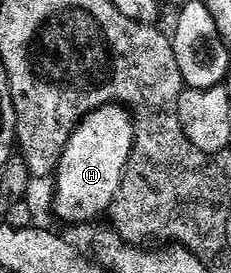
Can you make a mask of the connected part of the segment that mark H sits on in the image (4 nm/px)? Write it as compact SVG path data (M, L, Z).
M119 105L99 107L80 122L69 134L68 146L59 156L60 172L54 178L54 215L59 222L61 219L64 223L92 223L114 207L135 141L131 114Z

